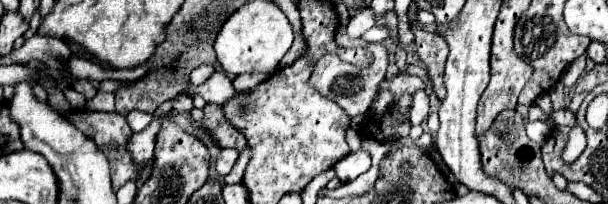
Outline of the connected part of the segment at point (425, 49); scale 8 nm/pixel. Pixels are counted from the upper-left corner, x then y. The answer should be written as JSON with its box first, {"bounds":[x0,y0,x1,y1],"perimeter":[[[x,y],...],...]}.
{"bounds":[414,28,448,100],"perimeter":[[[414,28],[414,42],[418,46],[418,56],[428,68],[428,76],[434,82],[434,94],[438,100],[444,100],[444,62],[448,58],[448,44],[442,36],[424,32],[420,28]]]}

